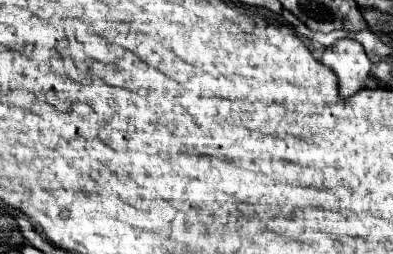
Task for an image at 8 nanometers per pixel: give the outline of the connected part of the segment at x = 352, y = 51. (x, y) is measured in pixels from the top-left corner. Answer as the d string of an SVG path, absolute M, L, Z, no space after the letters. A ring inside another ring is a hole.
M337 40L333 46L323 50L321 62L335 70L339 78L339 92L353 96L365 86L365 80L373 68L365 48L357 40Z

